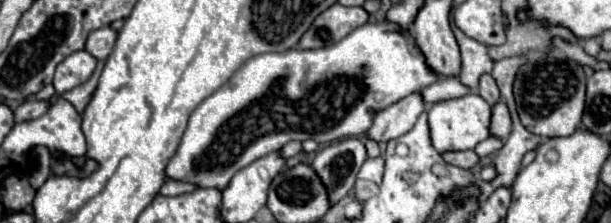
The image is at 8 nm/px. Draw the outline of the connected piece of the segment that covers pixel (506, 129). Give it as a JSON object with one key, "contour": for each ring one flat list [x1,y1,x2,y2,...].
{"contour":[[500,101,500,103,496,103,496,105,492,107,492,123,490,123,490,133,492,133,494,137,498,137,498,139,502,139,502,141,504,141,504,139,510,135,510,131,512,131,510,111,508,111,506,103,504,103,504,101]]}

